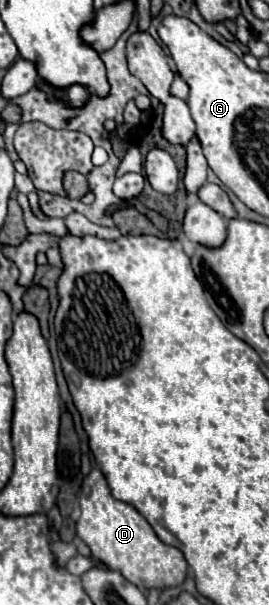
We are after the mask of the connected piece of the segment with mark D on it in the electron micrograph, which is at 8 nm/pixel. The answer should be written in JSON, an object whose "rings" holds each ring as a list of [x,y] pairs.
{"rings":[[[92,469],[88,473],[88,477],[84,479],[82,493],[80,493],[80,509],[82,509],[82,513],[80,513],[80,519],[76,521],[76,535],[84,543],[88,543],[94,559],[98,559],[100,563],[104,563],[110,569],[122,571],[122,575],[126,575],[126,579],[130,579],[130,583],[138,583],[138,587],[144,585],[146,589],[150,589],[150,587],[164,589],[164,587],[170,587],[170,585],[180,585],[184,581],[188,565],[186,565],[186,559],[184,559],[182,551],[172,547],[172,545],[162,543],[156,537],[150,523],[130,503],[114,499],[112,493],[110,493],[108,481],[106,481],[106,477],[100,469]]]}

